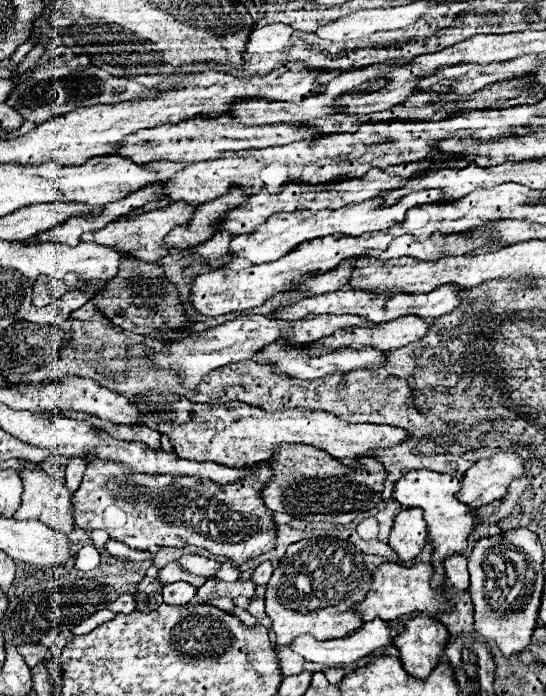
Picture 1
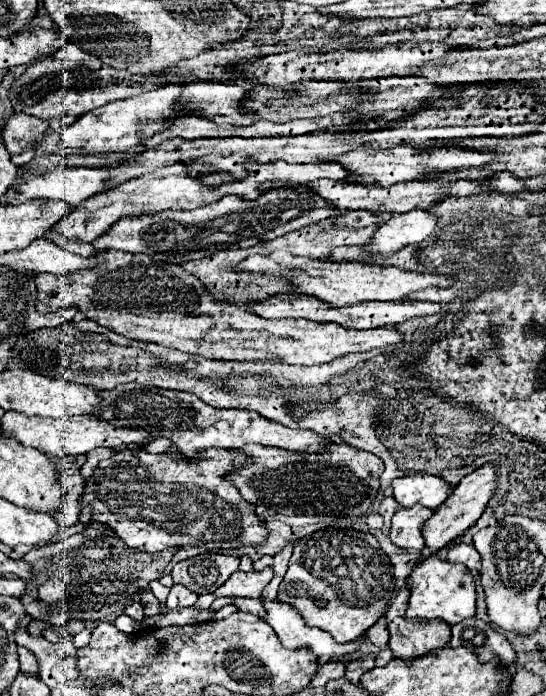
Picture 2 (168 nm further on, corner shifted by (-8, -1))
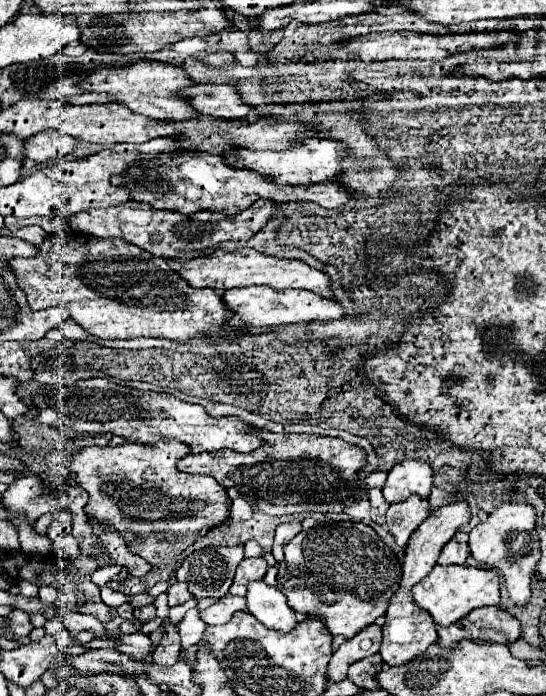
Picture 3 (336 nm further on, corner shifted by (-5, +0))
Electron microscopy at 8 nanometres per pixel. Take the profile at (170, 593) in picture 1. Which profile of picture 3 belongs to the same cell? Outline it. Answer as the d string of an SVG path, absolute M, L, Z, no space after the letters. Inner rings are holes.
M175 582L167 590L167 598L169 598L169 606L179 606L179 604L185 604L191 598L191 594L189 594L185 582Z

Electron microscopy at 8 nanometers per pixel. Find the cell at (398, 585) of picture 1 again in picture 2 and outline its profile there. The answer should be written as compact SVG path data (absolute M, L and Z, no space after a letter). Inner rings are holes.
M430 555L414 567L410 589L412 593L406 615L412 619L442 619L448 625L454 625L466 617L476 615L476 585L474 577L464 565L452 565L442 561L438 555Z

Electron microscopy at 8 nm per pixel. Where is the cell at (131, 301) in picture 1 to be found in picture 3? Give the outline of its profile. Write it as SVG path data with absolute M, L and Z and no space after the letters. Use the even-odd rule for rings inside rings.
M53 234L49 240L37 246L39 254L33 258L13 258L9 260L11 270L17 276L17 284L27 294L27 302L31 310L45 310L51 306L65 306L71 312L71 318L89 334L97 338L167 338L175 342L189 342L195 336L209 338L215 342L235 342L245 334L261 334L263 330L253 328L235 328L229 324L233 312L225 304L225 300L213 288L193 288L185 282L165 258L157 258L125 240L111 238L89 238L85 234L77 234L67 240L67 234Z

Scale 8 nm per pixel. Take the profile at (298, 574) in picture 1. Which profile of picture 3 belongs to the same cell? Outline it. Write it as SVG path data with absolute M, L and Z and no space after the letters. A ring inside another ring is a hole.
M315 522L285 546L285 564L279 566L277 588L287 596L287 602L295 612L323 618L331 636L353 638L387 612L389 600L399 588L399 580L401 562L371 526L363 522Z

